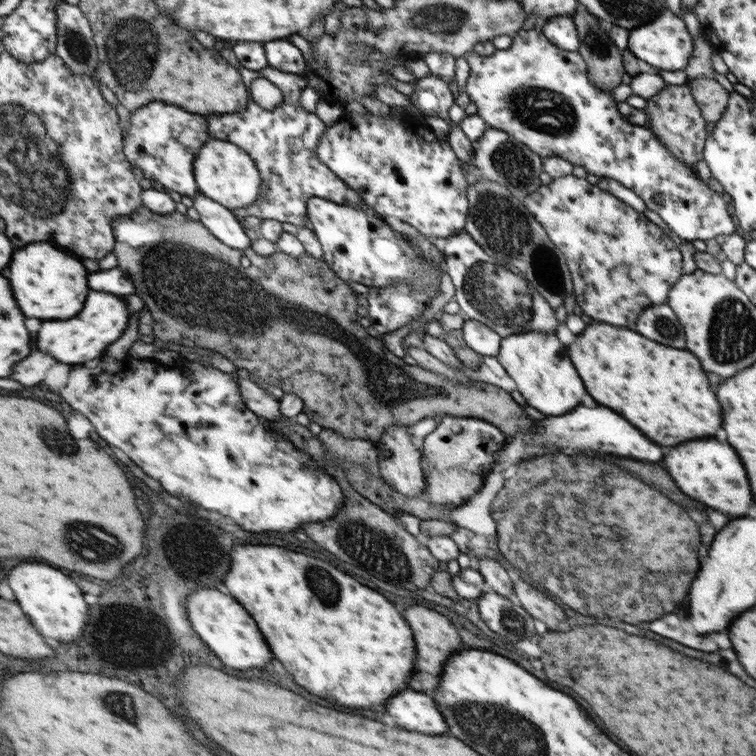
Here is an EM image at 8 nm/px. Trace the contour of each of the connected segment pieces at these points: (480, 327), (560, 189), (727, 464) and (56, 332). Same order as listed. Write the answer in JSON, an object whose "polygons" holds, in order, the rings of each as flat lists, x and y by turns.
{"polygons":[[[465,318,460,327,465,344,481,356,497,356,500,336,485,324]],[[568,174,554,178,547,185,540,184,525,197,524,204,564,256,571,281,574,282,575,302,593,321,607,320,607,324,629,326,639,316,639,310,642,312,655,304,666,303,669,298,667,292,670,292,673,282,681,277,679,248,631,206,584,178]],[[707,438,707,440,687,440,683,444,671,446,667,454,663,454,663,468,683,494,699,500,701,504,713,510,741,514,751,504,751,492,747,486,745,470,733,448,723,442]],[[91,292,87,304,79,316,73,320,49,320,43,322,41,330,37,332,37,346,41,352,57,358,63,364,79,366,99,358,109,344,113,344,128,328,130,313,127,311,126,298,115,296,109,292]]]}

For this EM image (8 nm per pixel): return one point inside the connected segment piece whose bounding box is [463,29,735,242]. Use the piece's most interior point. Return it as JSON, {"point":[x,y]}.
{"point":[541,95]}

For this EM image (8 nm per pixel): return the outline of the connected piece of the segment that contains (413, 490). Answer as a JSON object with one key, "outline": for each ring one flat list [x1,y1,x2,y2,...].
{"outline":[[393,424,393,426,388,427,383,432,383,435,379,436,375,446,388,453,378,460,379,477,384,481,384,484,395,490,403,498,409,498,409,500,417,499,421,490,425,487,423,482,424,475,420,467,420,452,410,442,406,427,401,424]]}

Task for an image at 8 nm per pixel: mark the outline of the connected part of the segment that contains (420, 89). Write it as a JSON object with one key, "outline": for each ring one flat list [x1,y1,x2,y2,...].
{"outline":[[427,75,418,79,414,84,414,91,407,100,426,116,433,116,450,123,447,110,453,104,453,94,443,79]]}

